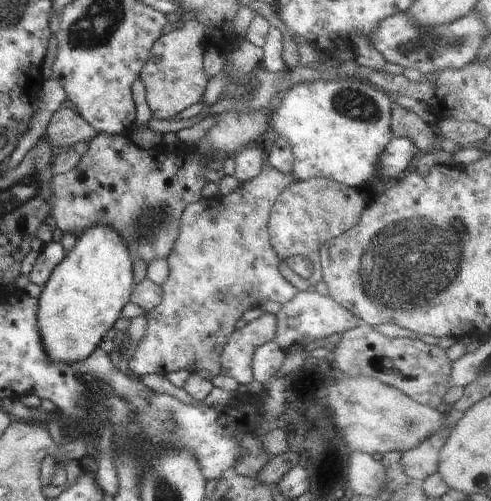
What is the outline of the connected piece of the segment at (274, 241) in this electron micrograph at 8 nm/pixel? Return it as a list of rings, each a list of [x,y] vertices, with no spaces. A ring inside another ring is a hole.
[[[315,177],[304,181],[295,181],[287,186],[277,197],[271,207],[268,220],[268,233],[272,249],[280,260],[278,269],[298,291],[307,291],[322,281],[320,249],[325,241],[337,238],[340,234],[350,231],[361,218],[367,203],[358,189],[340,185],[333,179]],[[293,256],[305,256],[311,260],[314,271],[309,278],[302,278],[287,265]]]

